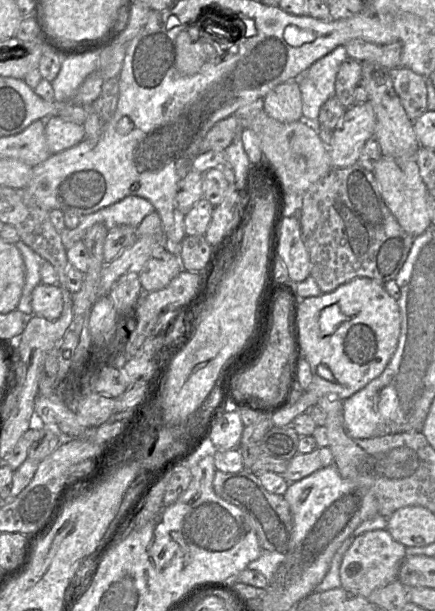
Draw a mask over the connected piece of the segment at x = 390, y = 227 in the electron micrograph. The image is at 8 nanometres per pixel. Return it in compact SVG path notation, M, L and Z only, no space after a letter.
M355 163L333 168L300 196L299 221L310 258L310 276L322 293L335 290L355 277L368 277L379 283L394 280L403 266L415 237L406 232L386 206L373 171Z

